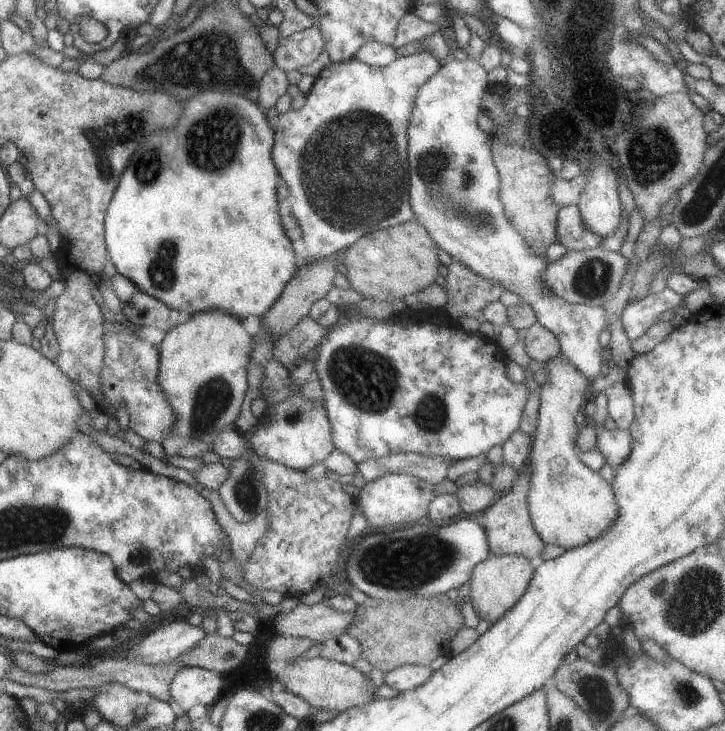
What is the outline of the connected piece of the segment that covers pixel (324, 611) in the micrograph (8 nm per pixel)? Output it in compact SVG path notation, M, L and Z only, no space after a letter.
M298 603L290 612L278 613L271 620L278 635L307 638L315 643L339 637L353 623L352 613L341 613L324 603Z

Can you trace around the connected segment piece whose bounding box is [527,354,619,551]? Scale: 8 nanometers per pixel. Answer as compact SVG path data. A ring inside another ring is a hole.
M558 356L548 359L544 366L547 379L540 387L538 425L531 435L527 503L531 523L544 544L556 544L567 551L597 539L612 526L619 510L611 484L584 465L576 443L580 426L574 418L586 404L592 382L566 357Z

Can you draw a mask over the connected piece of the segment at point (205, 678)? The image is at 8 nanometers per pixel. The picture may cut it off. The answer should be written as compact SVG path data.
M182 667L170 683L170 703L176 707L179 713L187 713L196 704L212 707L223 696L222 685L223 679L220 673L202 667Z

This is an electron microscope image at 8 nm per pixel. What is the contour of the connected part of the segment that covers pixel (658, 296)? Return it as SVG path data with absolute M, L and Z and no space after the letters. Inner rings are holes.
M665 287L658 293L650 293L643 299L628 303L622 311L621 321L631 342L642 336L648 328L658 321L660 314L678 306L683 296Z

